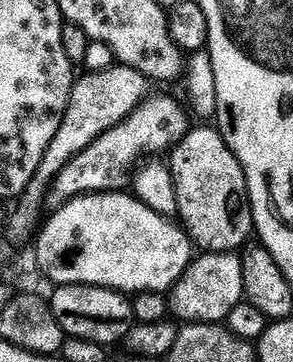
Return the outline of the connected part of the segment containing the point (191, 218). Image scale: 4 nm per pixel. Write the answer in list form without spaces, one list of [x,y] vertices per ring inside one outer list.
[[[213,125],[194,126],[172,149],[171,156],[176,214],[189,238],[205,253],[233,253],[244,248],[255,231],[245,174],[220,131]]]

